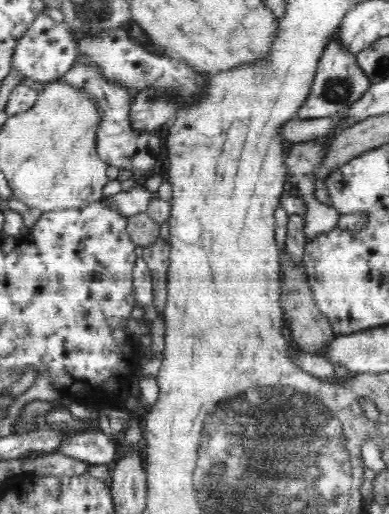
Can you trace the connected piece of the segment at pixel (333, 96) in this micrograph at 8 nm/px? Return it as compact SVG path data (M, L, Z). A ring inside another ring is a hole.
M339 33L334 35L334 40L328 40L324 51L321 53L320 63L317 65L317 73L313 79L312 91L303 107L296 113L296 117L303 120L314 120L321 117L330 117L346 110L356 103L370 89L371 83L364 70L358 66L356 58L347 55L339 47Z

